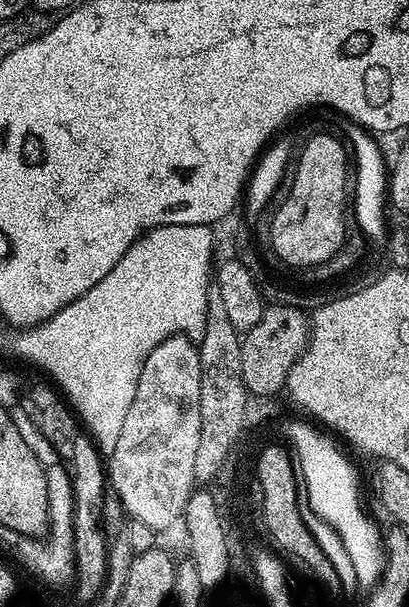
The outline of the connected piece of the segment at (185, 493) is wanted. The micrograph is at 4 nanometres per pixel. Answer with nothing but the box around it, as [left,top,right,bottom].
[107,336,200,532]

